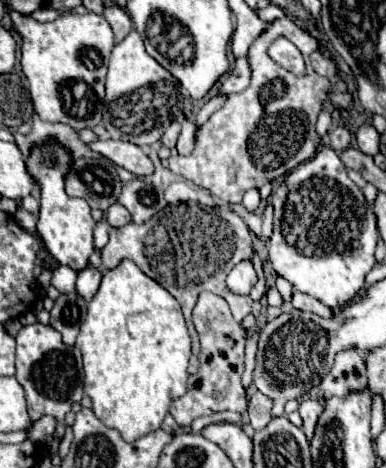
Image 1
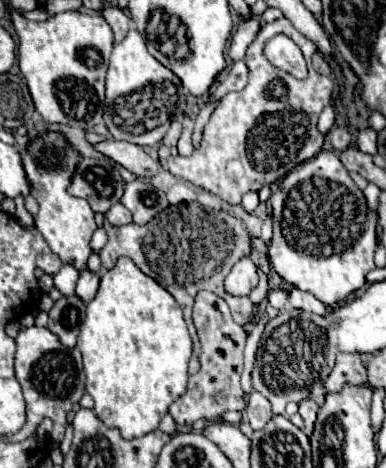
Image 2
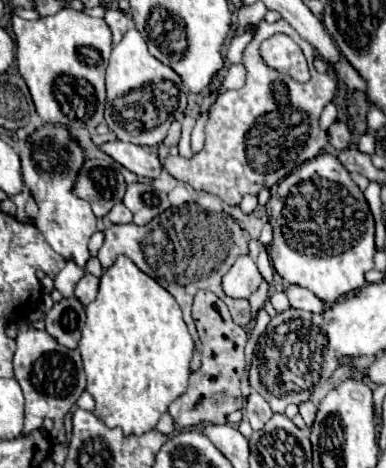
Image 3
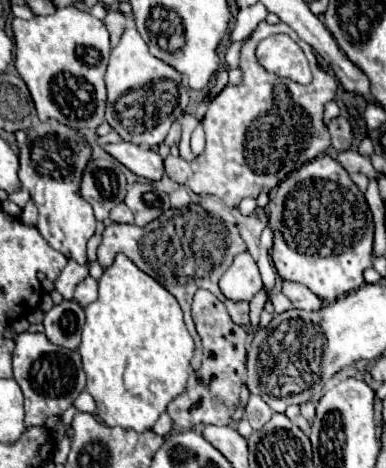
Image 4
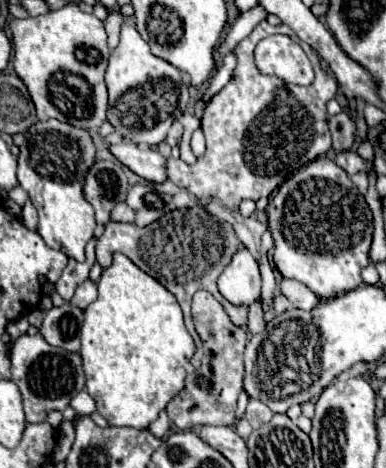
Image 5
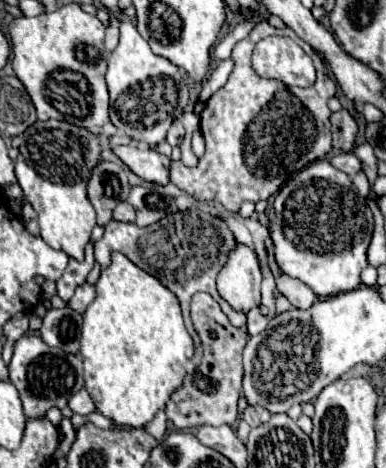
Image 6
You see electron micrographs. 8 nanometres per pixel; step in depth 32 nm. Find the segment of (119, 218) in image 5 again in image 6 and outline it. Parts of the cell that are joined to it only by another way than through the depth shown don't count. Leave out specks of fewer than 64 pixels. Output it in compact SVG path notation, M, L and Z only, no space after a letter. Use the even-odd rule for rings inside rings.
M120 202L114 208L114 220L118 220L118 222L134 222L134 218L136 218L136 210L128 202Z

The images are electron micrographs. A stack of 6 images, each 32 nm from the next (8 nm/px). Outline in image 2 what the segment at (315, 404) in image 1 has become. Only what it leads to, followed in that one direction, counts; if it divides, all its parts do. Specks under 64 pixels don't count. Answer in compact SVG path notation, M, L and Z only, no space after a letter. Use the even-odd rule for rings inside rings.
M302 400L300 402L300 416L302 416L302 420L304 420L304 432L308 434L308 436L312 436L312 428L314 428L314 422L316 422L316 416L318 416L318 412L320 412L320 406L314 402L314 400Z

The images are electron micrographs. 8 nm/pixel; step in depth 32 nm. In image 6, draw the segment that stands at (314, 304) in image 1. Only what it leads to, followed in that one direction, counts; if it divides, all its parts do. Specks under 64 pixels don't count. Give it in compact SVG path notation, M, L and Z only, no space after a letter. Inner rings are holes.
M278 276L276 278L276 286L278 286L278 290L292 302L292 306L296 306L296 308L310 308L318 298L316 298L316 294L306 286L306 284L302 284L300 280L294 280L294 278L288 278L288 276Z

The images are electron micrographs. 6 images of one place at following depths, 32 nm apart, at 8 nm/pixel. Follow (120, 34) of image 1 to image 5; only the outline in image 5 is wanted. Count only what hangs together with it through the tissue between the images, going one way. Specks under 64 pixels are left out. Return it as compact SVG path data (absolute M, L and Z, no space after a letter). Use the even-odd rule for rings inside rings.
M112 10L108 12L108 18L104 20L104 28L106 28L106 32L108 32L108 46L110 46L110 50L118 46L120 28L122 28L122 24L124 24L124 22L126 22L126 20L124 20L124 16L122 16L122 14L112 12Z

